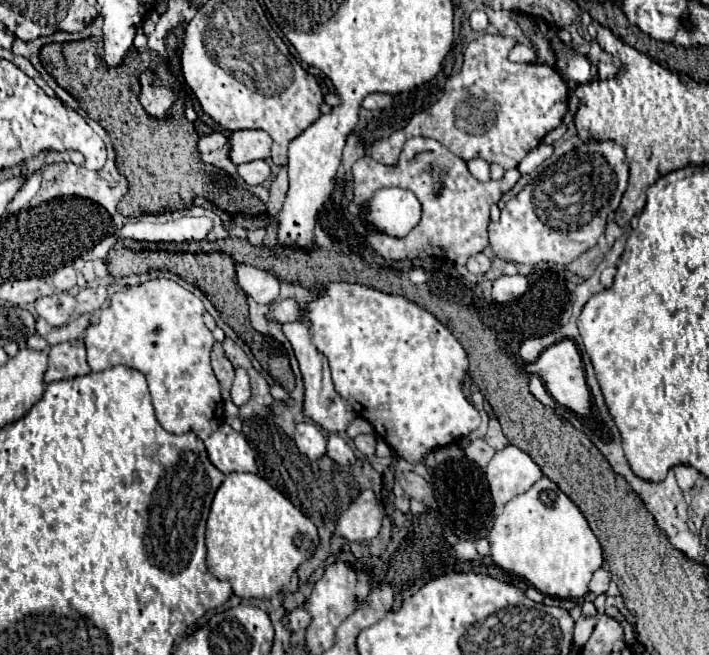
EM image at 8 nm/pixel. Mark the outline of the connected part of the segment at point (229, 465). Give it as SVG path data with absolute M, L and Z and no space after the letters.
M220 425L208 439L204 439L208 459L218 467L224 475L240 471L240 473L256 473L254 451L244 439L242 433L236 433L230 425Z

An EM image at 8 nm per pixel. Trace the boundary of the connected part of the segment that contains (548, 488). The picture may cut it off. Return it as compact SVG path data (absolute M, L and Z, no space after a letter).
M548 477L538 479L526 493L508 501L502 513L496 517L494 527L488 535L490 541L490 555L492 561L502 567L504 571L514 571L516 575L528 579L542 595L558 597L558 599L572 599L578 601L588 593L588 583L596 569L602 567L602 547L592 533L588 521L580 513L580 509L564 495L554 481Z

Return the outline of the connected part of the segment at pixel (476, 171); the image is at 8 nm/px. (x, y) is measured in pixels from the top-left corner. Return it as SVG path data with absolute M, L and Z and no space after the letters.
M484 159L468 161L468 169L478 181L490 181L490 165Z

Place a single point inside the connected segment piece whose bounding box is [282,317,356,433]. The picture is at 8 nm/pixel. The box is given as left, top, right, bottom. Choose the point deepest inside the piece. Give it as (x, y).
(322, 404)

